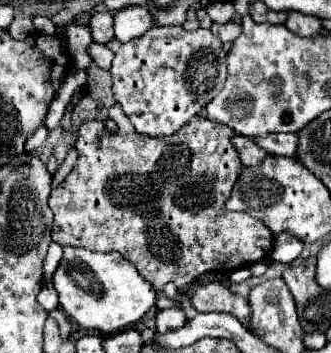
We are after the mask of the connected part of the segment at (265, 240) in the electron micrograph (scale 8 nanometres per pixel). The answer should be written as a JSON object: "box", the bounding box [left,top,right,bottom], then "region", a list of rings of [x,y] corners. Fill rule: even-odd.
{"box":[50,104,272,294],"region":[[[118,104],[112,106],[116,130],[108,130],[100,120],[86,120],[76,132],[78,162],[66,180],[52,190],[50,208],[54,212],[52,240],[62,246],[80,246],[96,252],[120,252],[136,266],[156,292],[168,282],[186,294],[190,284],[210,270],[232,272],[266,258],[272,250],[272,232],[248,216],[248,212],[228,212],[224,204],[240,174],[242,162],[230,144],[234,132],[224,124],[194,116],[176,136],[140,136]]]}

